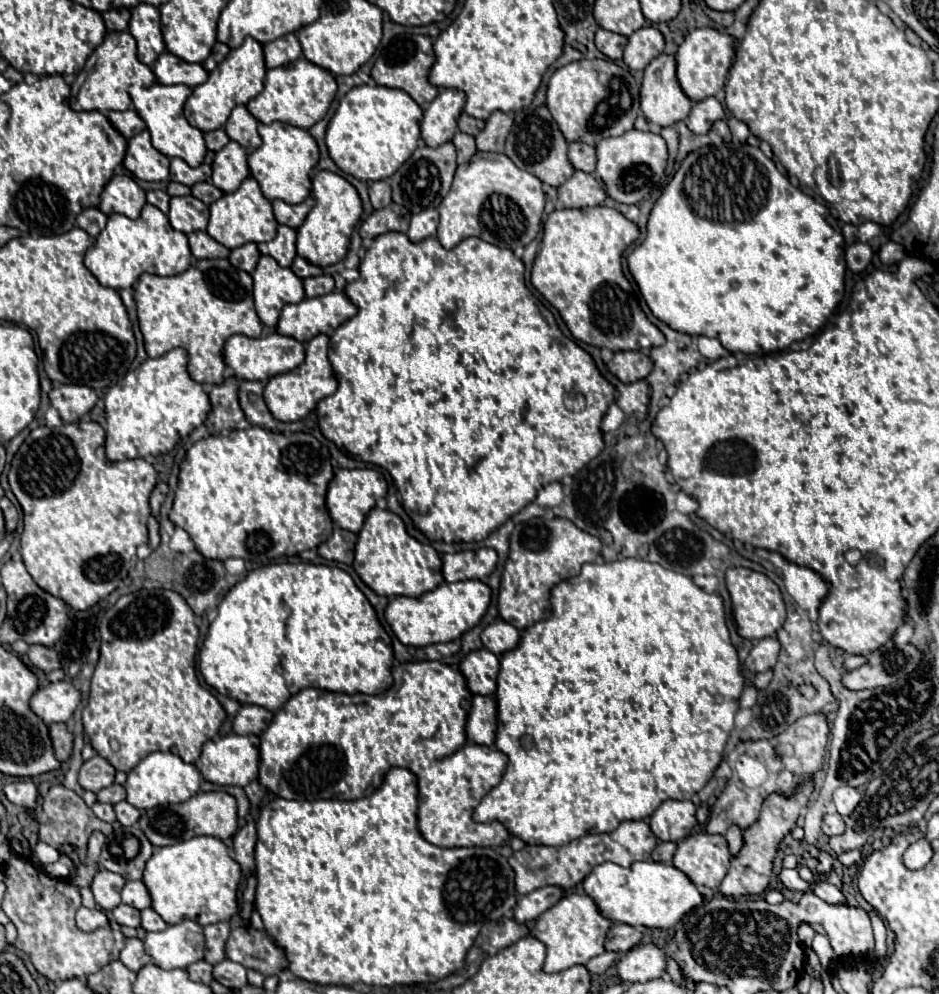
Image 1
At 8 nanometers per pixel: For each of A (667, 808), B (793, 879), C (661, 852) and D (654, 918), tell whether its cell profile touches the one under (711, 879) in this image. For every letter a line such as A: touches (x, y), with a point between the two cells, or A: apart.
A: touches (687, 835)
B: apart
C: touches (674, 853)
D: touches (687, 876)

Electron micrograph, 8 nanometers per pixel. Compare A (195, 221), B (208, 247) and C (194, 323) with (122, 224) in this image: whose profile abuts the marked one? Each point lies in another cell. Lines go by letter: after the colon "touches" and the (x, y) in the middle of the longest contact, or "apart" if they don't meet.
A: touches (173, 227)
B: touches (190, 247)
C: touches (163, 275)

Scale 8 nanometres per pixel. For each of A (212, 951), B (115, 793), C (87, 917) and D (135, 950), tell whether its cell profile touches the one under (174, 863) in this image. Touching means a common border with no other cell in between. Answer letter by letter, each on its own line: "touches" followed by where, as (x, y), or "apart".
A: touches (217, 922)
B: apart
C: apart
D: apart

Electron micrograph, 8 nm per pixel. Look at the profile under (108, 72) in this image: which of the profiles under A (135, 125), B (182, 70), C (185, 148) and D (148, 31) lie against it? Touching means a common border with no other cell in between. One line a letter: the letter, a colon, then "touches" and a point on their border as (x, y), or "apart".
A: touches (118, 110)
B: touches (154, 73)
C: touches (140, 86)
D: touches (136, 49)

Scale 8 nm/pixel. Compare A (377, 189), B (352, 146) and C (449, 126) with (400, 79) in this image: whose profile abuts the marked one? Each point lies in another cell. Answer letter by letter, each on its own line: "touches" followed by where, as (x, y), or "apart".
A: apart
B: touches (403, 91)
C: touches (433, 99)

